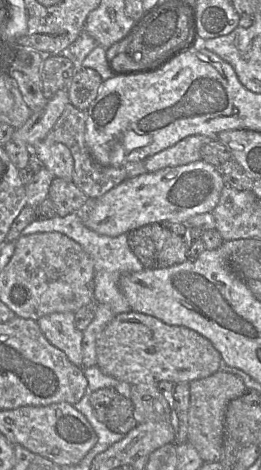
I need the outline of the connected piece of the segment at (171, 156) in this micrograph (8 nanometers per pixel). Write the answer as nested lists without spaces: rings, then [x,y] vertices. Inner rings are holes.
[[[190,135],[176,144],[144,159],[148,172],[155,172],[167,167],[185,165],[201,160],[201,147],[215,137]]]

